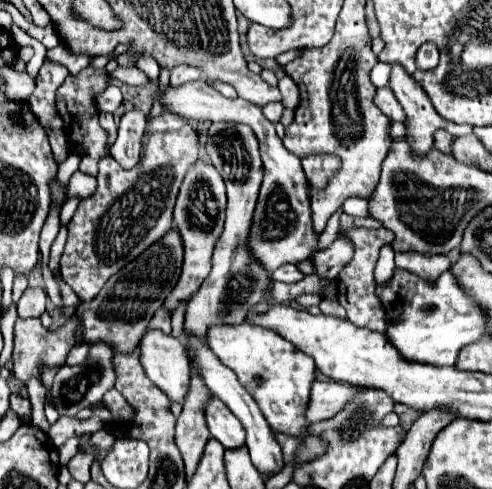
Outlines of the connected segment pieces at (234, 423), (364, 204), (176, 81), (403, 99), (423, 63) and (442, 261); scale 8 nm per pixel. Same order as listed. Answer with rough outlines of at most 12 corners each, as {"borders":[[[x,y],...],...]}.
{"borders":[[[218,398],[208,402],[206,422],[224,448],[242,448],[246,430]],[[346,198],[342,210],[350,216],[368,216],[368,200]],[[190,64],[172,68],[170,86],[202,78],[200,68]],[[400,64],[390,88],[406,112],[406,140],[418,154],[432,134],[470,134],[472,126],[442,120],[426,92]],[[420,46],[416,64],[420,70],[438,66],[438,46]],[[396,254],[400,268],[438,280],[450,270],[448,256]]]}

